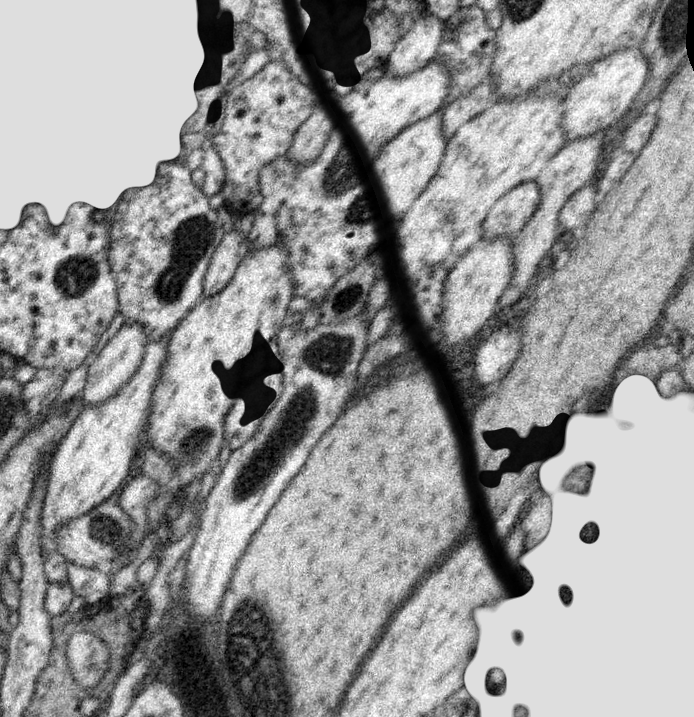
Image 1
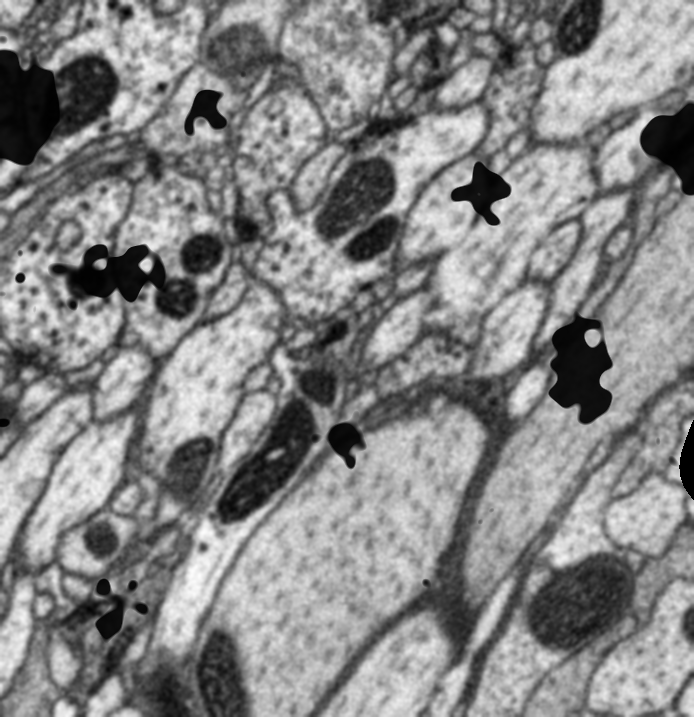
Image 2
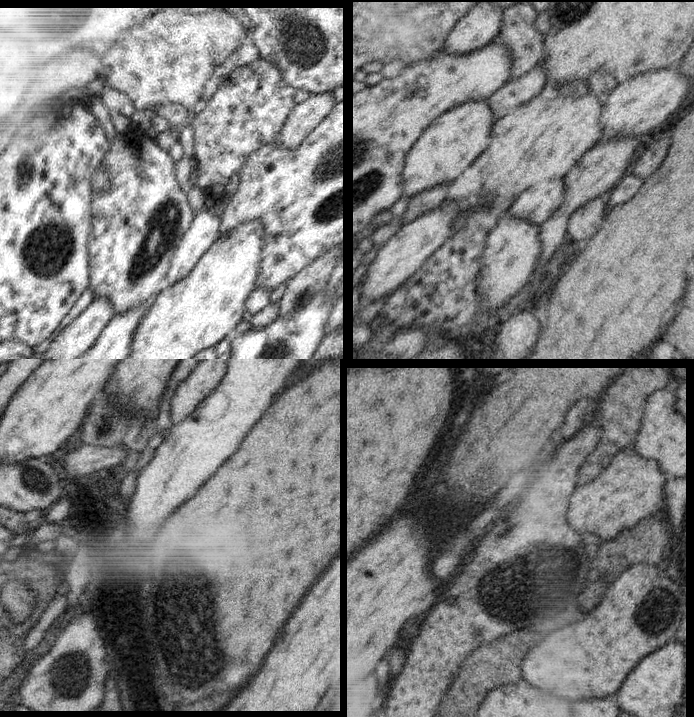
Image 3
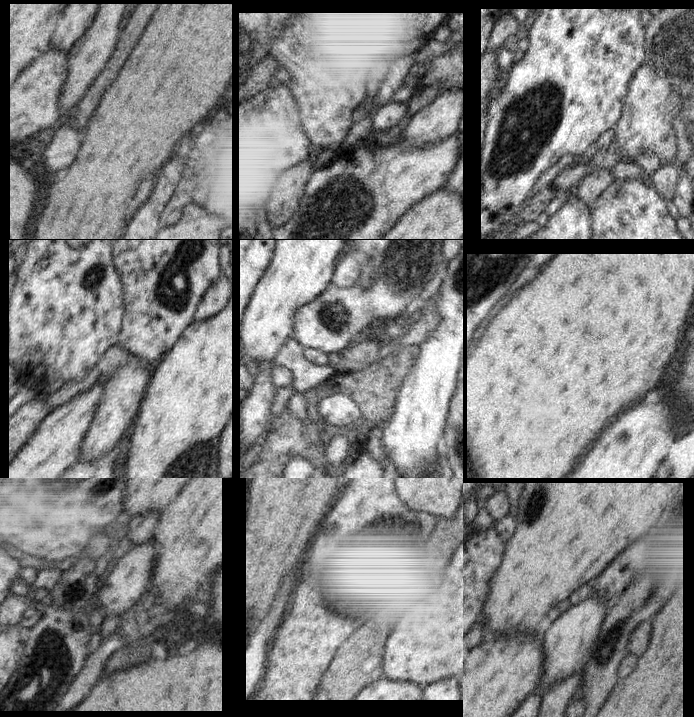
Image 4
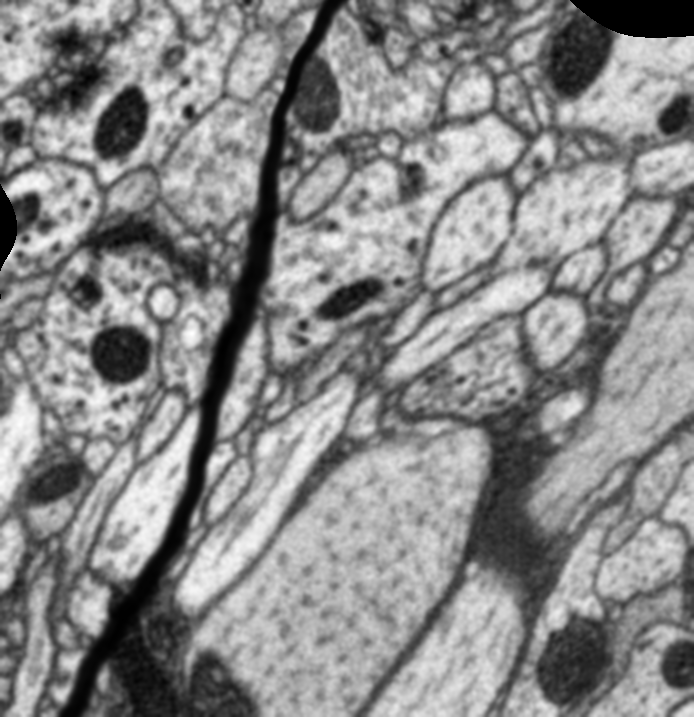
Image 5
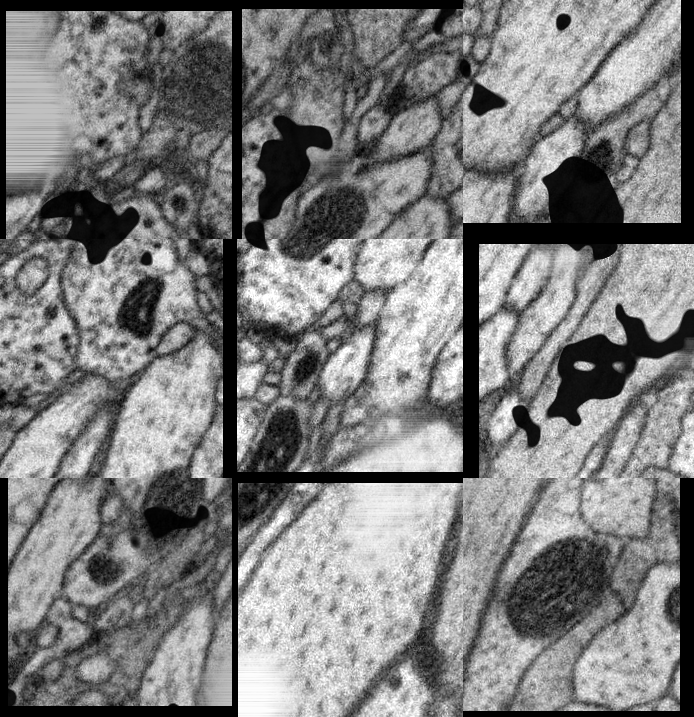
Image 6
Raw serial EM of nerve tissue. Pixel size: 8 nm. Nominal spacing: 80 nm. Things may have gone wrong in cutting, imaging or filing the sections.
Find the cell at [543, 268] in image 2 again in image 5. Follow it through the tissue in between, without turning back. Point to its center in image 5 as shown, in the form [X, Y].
[580, 273]

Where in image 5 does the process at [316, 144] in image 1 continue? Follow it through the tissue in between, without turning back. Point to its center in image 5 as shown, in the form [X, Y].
[314, 192]

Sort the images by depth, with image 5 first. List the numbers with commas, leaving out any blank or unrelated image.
5, 3, 1, 2, 4, 6

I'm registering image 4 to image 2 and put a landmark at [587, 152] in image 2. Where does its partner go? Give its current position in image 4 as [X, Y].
[546, 621]

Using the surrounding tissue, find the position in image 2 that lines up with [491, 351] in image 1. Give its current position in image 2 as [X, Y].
[531, 377]

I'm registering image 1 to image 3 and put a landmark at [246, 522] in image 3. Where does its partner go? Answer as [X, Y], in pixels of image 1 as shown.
[318, 545]

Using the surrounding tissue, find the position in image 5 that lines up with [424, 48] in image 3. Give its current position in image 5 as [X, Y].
[417, 123]

